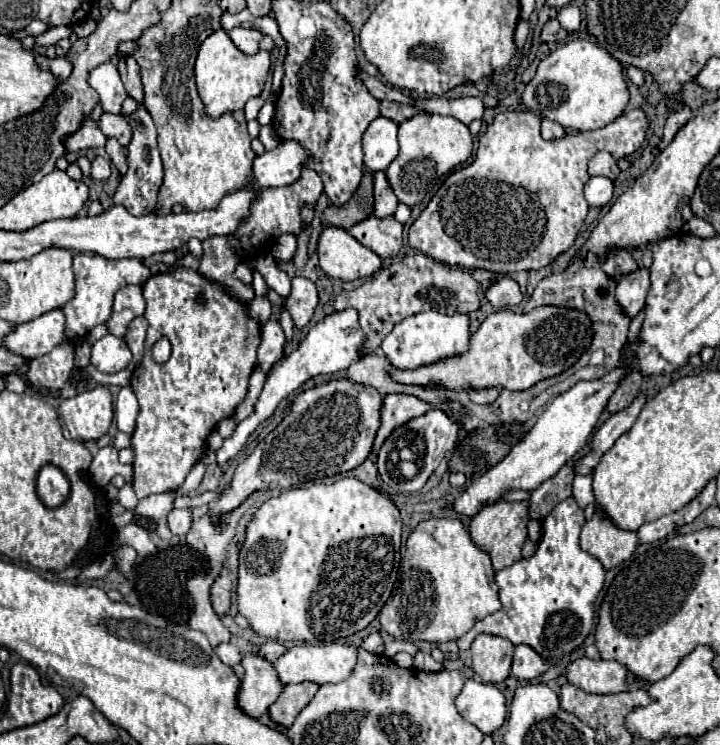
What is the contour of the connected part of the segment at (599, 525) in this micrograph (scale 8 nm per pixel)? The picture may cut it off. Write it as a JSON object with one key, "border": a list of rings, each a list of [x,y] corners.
{"border":[[[596,509],[594,517],[582,527],[580,545],[590,555],[596,555],[604,569],[612,569],[636,551],[638,533],[616,527],[602,509]]]}

